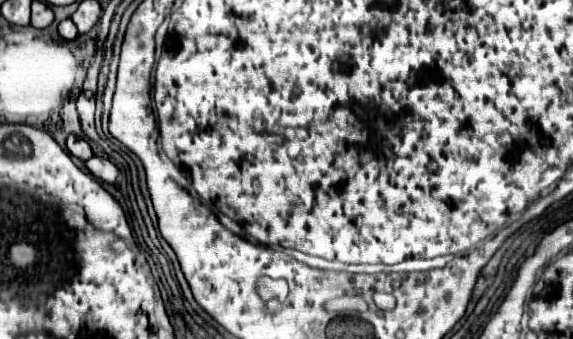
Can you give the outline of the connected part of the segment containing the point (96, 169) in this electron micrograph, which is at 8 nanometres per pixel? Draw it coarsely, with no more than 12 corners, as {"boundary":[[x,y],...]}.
{"boundary":[[90,157],[86,167],[104,183],[118,177],[116,165],[102,157]]}

